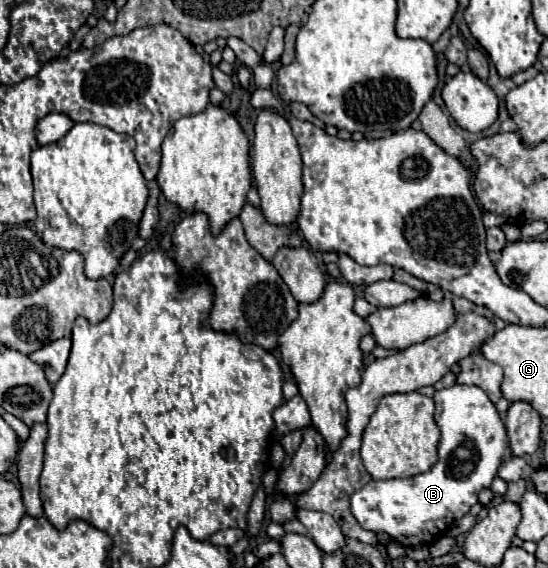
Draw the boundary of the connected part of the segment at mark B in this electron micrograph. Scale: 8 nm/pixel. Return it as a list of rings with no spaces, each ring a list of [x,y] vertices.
[[[456,383],[436,391],[434,403],[434,421],[442,435],[438,461],[432,469],[408,479],[372,479],[350,497],[350,511],[362,529],[388,533],[404,547],[430,545],[432,539],[438,539],[454,521],[462,519],[470,507],[478,503],[478,493],[492,485],[502,453],[508,447],[504,423],[482,389]]]

